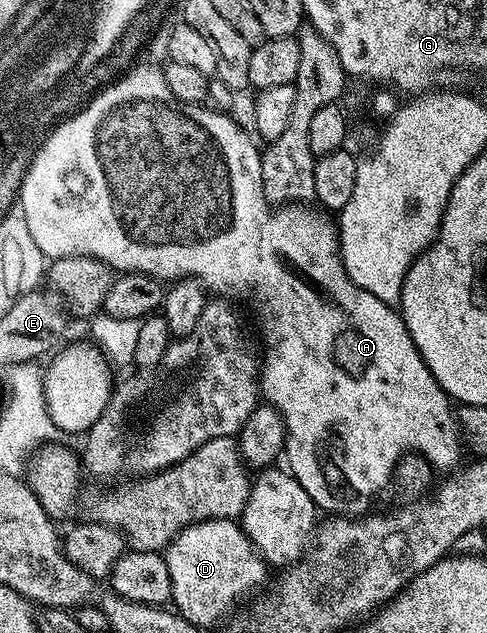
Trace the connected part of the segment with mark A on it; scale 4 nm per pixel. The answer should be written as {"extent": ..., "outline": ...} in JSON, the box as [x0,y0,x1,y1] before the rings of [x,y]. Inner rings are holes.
{"extent":[19,66,463,517],"outline":[[[134,66],[108,87],[102,87],[83,110],[58,122],[37,150],[33,164],[25,170],[19,192],[19,213],[27,221],[27,229],[31,229],[31,237],[35,237],[35,245],[39,245],[46,260],[90,255],[117,273],[138,271],[162,281],[198,279],[214,296],[228,297],[233,301],[242,299],[249,306],[250,313],[257,318],[257,327],[261,330],[263,354],[260,356],[260,394],[268,406],[275,408],[285,418],[284,462],[289,462],[288,470],[299,481],[299,485],[307,489],[311,501],[322,512],[329,511],[325,513],[333,517],[357,517],[368,512],[370,507],[365,499],[379,494],[388,485],[389,478],[394,478],[398,461],[410,453],[423,456],[429,466],[438,472],[456,468],[463,448],[458,412],[449,394],[442,389],[439,381],[435,381],[431,369],[427,369],[415,341],[411,341],[411,333],[401,319],[400,310],[379,301],[379,297],[371,297],[367,289],[359,289],[359,285],[347,277],[339,254],[339,231],[334,220],[332,223],[329,220],[332,218],[324,210],[313,205],[281,205],[271,209],[263,193],[261,151],[253,144],[254,136],[249,136],[231,116],[212,111],[209,105],[178,105],[167,85],[164,70],[160,66],[141,66]],[[353,491],[361,499],[353,499]]]}

